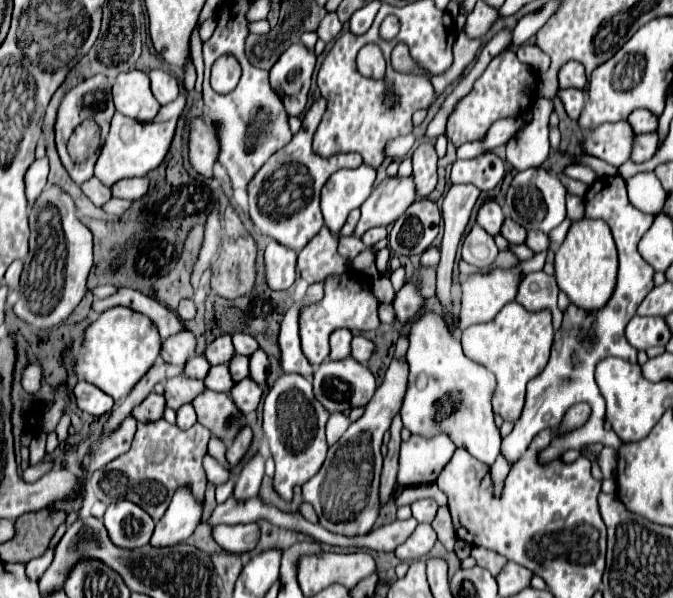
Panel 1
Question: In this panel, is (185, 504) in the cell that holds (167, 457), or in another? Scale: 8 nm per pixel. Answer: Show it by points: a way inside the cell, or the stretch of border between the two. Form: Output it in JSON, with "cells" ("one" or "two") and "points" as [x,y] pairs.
{"cells":"two","points":[[155,523],[158,523],[164,517],[171,499],[180,488],[187,488],[195,497],[196,502],[203,505]]}

